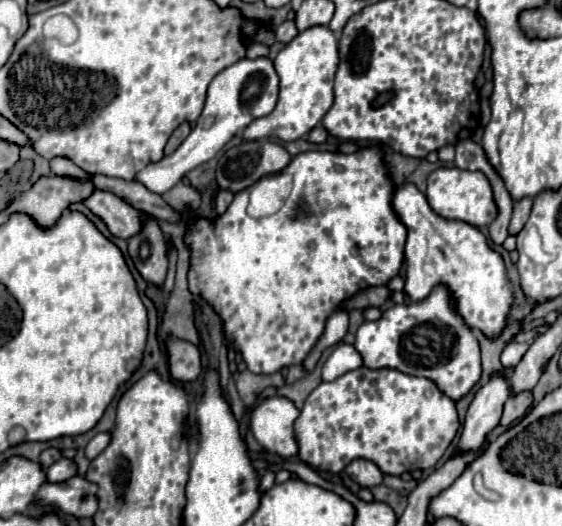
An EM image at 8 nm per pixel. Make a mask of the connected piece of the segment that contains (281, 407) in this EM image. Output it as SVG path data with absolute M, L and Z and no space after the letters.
M271 397L263 401L251 415L251 431L255 439L279 457L295 457L299 443L293 423L299 417L295 405L285 397Z

